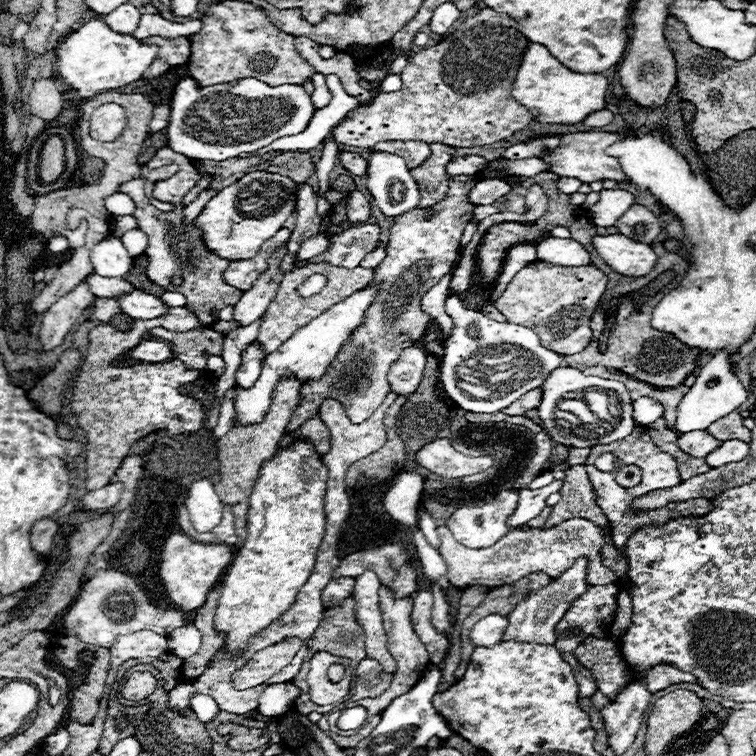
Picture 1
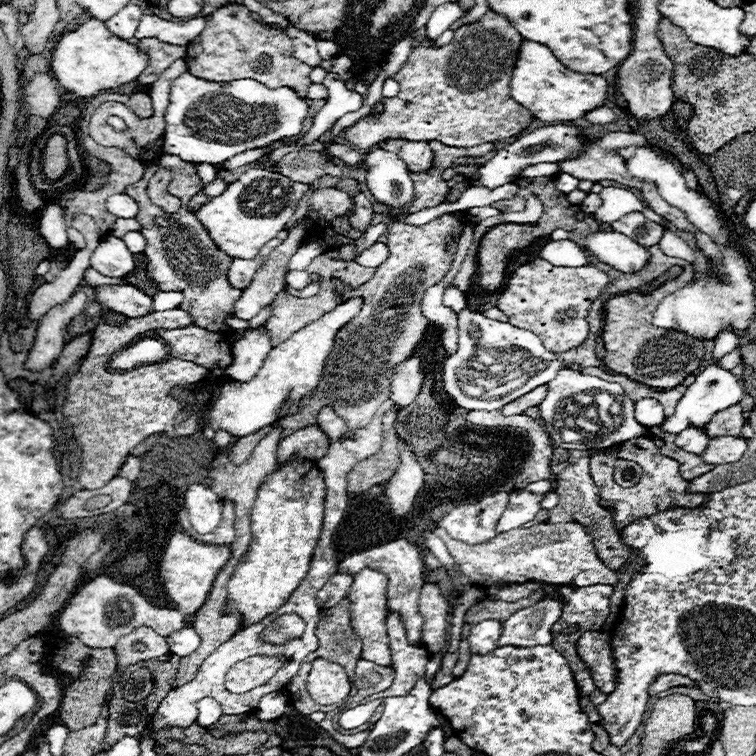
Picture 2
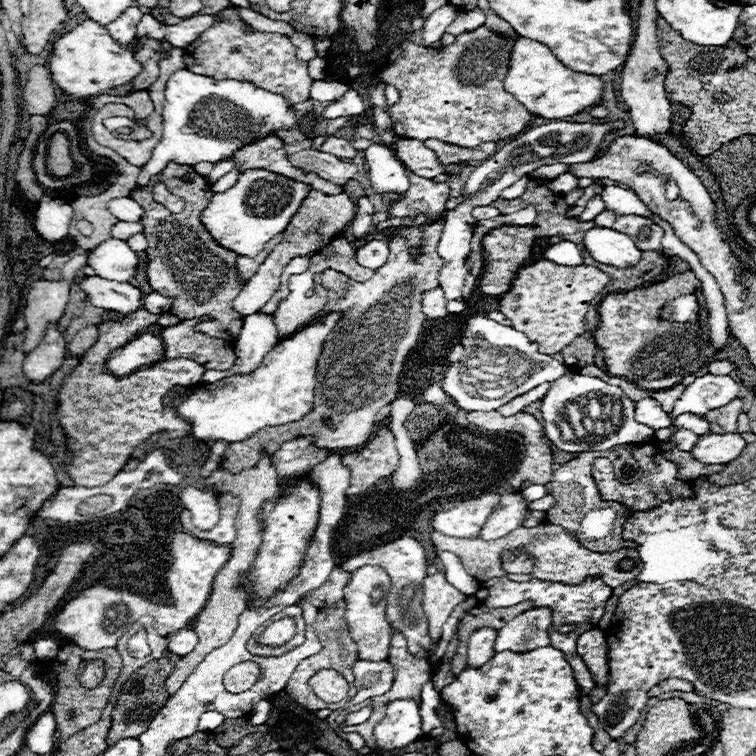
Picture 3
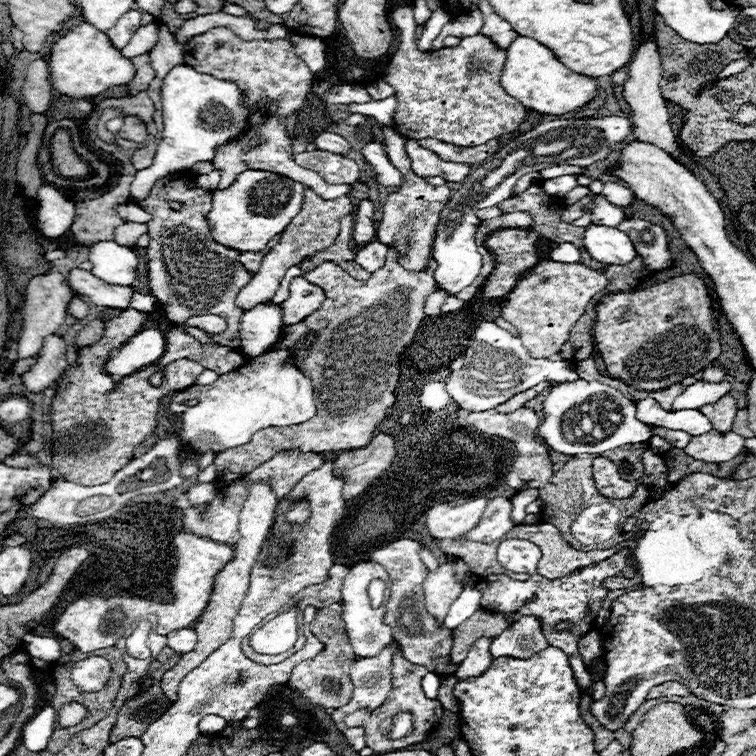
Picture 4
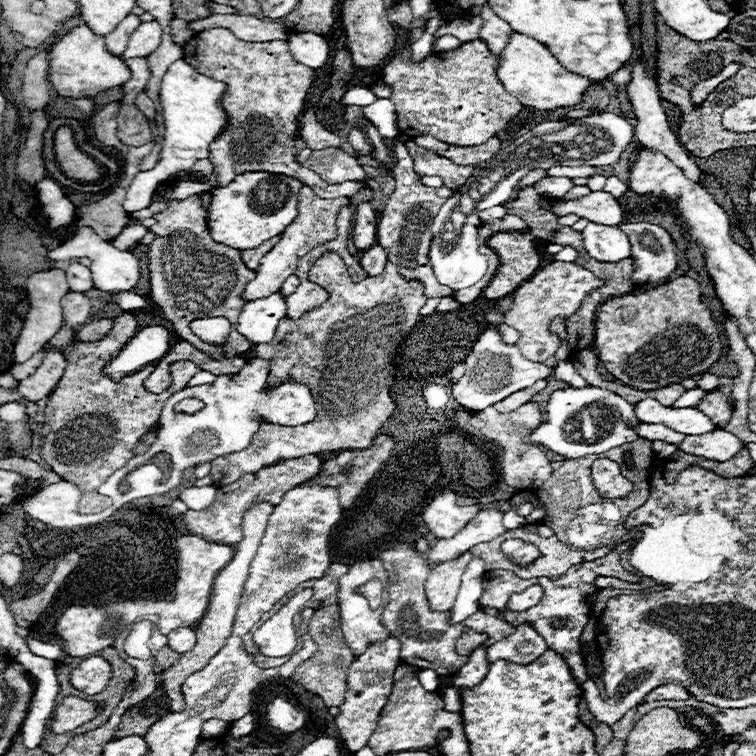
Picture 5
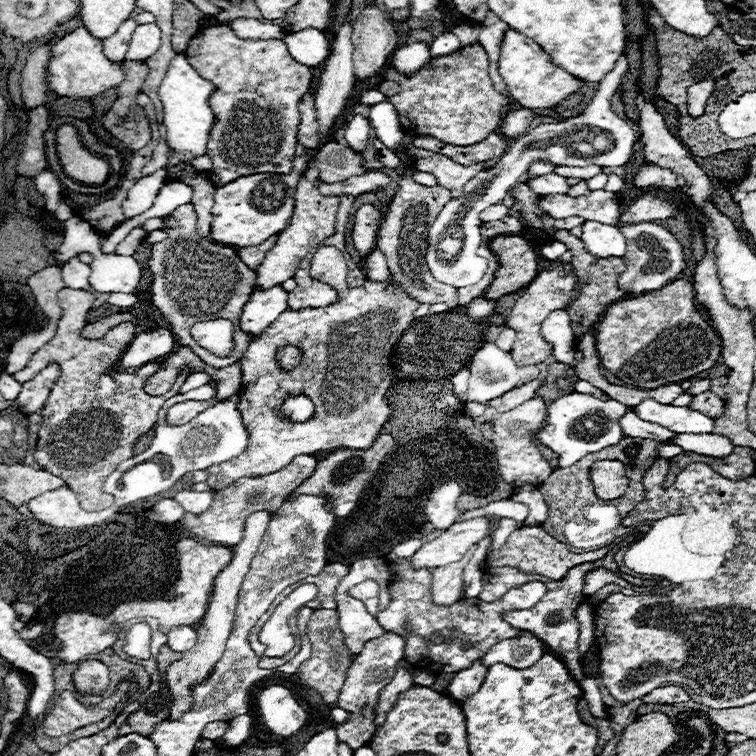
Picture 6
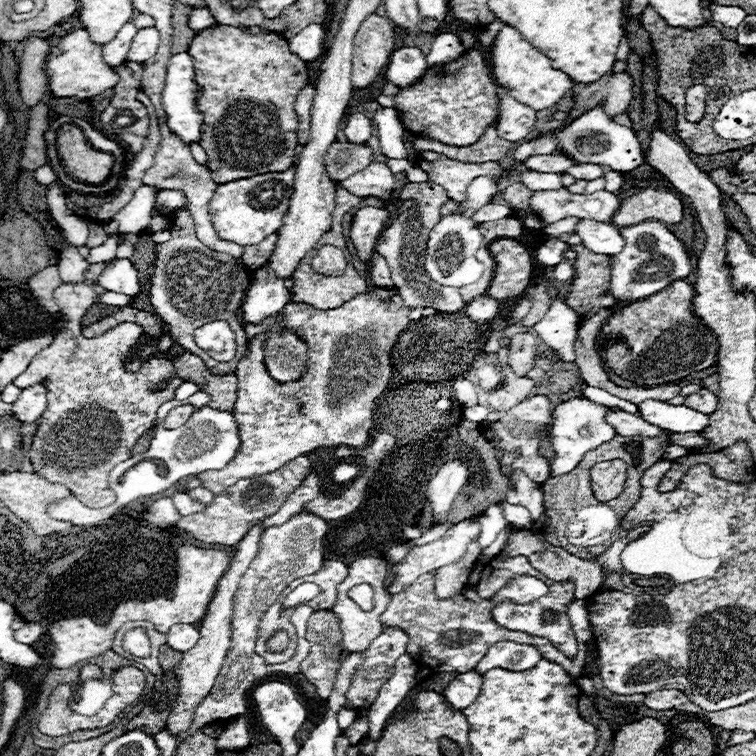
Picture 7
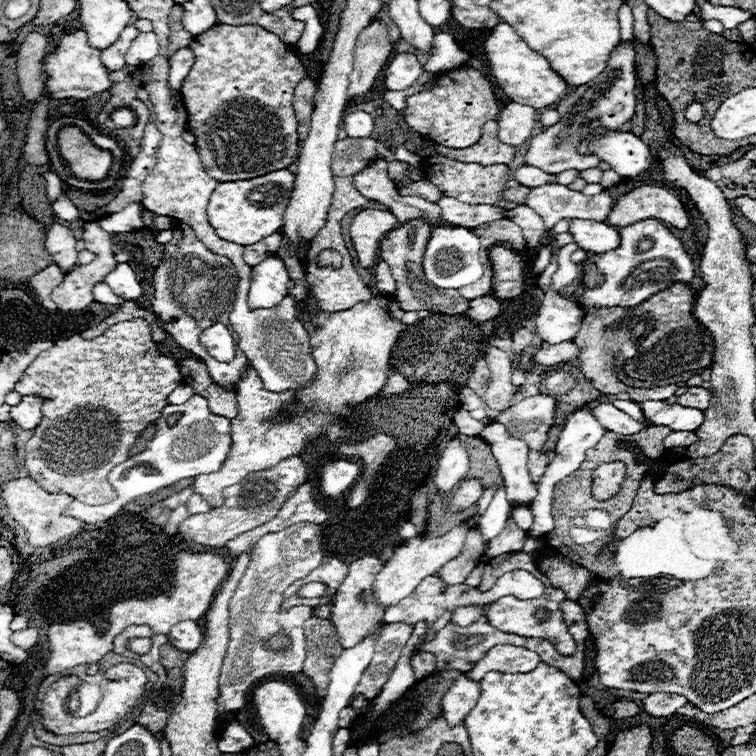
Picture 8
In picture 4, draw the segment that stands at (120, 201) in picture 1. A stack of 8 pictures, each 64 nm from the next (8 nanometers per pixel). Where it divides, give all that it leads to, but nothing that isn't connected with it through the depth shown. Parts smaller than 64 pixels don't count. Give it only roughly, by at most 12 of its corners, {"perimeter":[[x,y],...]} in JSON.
{"perimeter":[[128,202],[118,204],[116,212],[124,222],[148,222],[150,216]]}

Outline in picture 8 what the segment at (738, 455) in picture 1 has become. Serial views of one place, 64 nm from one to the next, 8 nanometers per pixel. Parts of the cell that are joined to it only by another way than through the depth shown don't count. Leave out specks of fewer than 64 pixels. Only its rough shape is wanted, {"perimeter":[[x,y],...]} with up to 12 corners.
{"perimeter":[[672,432],[664,446],[690,446],[698,440],[694,432]]}

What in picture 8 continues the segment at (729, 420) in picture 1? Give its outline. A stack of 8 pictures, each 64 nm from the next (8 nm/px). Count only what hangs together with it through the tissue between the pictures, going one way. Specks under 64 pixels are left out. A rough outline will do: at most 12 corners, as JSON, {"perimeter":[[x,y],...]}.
{"perimeter":[[692,386],[678,398],[678,404],[706,410],[712,394],[706,388]]}

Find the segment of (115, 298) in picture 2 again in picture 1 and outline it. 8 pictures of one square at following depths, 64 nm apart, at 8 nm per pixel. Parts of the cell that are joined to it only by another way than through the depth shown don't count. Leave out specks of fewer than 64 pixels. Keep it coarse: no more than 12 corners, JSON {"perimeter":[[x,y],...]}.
{"perimeter":[[134,290],[118,300],[124,314],[136,320],[166,316],[158,296]]}

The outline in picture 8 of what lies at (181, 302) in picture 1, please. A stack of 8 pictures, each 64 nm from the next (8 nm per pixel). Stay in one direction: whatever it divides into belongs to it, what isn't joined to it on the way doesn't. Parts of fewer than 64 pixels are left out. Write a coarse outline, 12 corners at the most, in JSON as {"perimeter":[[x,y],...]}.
{"perimeter":[[104,282],[94,286],[94,300],[120,306],[122,300]]}

